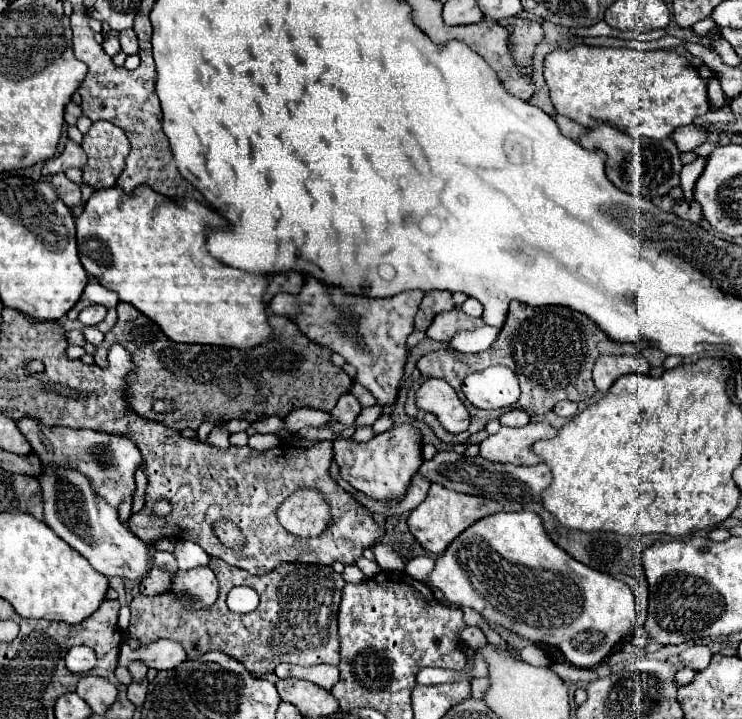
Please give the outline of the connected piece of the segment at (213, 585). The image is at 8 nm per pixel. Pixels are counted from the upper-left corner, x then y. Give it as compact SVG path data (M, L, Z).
M207 565L196 567L179 573L175 585L171 585L171 591L177 595L185 595L191 601L199 601L199 603L191 603L195 609L199 607L211 607L217 599L217 577Z

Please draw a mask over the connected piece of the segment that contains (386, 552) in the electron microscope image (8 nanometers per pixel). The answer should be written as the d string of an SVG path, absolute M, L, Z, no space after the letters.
M373 545L373 553L383 571L405 571L405 559L391 545Z

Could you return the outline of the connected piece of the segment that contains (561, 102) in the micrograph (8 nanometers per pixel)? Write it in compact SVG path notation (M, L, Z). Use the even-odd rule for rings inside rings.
M579 45L569 51L557 49L545 57L545 83L549 87L551 101L559 115L573 119L575 123L589 127L593 121L609 123L631 137L649 137L649 139L667 139L673 129L693 123L695 117L701 117L711 111L707 101L707 83L699 77L699 71L687 61L687 57L675 51L639 51L639 49L615 49L615 47L587 47Z

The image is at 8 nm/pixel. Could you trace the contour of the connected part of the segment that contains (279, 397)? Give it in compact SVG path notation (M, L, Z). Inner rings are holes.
M119 303L117 313L119 321L95 351L95 365L105 369L109 365L109 347L113 343L121 343L133 355L135 363L135 373L131 371L125 379L129 385L127 389L135 387L135 391L125 391L127 407L143 419L163 423L177 431L185 427L199 429L201 423L225 425L231 419L245 419L249 423L271 415L283 419L301 407L331 411L339 397L353 385L353 379L343 373L341 367L331 363L331 351L327 347L303 337L297 325L281 315L269 315L269 323L273 327L273 339L269 343L239 351L229 347L175 343L159 329L159 325L127 303ZM139 377L141 391L135 383ZM155 399L173 399L177 411L163 415L153 413L151 405Z

